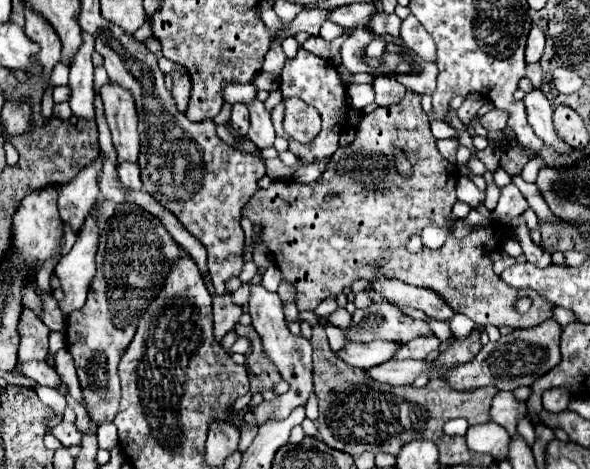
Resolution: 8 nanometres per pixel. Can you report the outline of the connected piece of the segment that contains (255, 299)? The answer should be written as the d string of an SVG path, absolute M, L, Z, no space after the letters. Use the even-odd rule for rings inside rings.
M250 284L250 302L248 302L248 312L252 316L252 328L258 332L260 340L262 340L262 348L268 356L268 360L276 366L276 370L280 372L282 380L286 380L290 384L290 390L286 394L280 394L272 400L272 406L256 406L256 408L248 408L254 418L256 424L264 424L270 418L276 420L284 420L296 406L304 406L308 402L308 396L312 392L312 346L306 338L302 336L294 336L284 320L284 312L282 312L282 302L280 296L274 292L268 292L262 284Z

